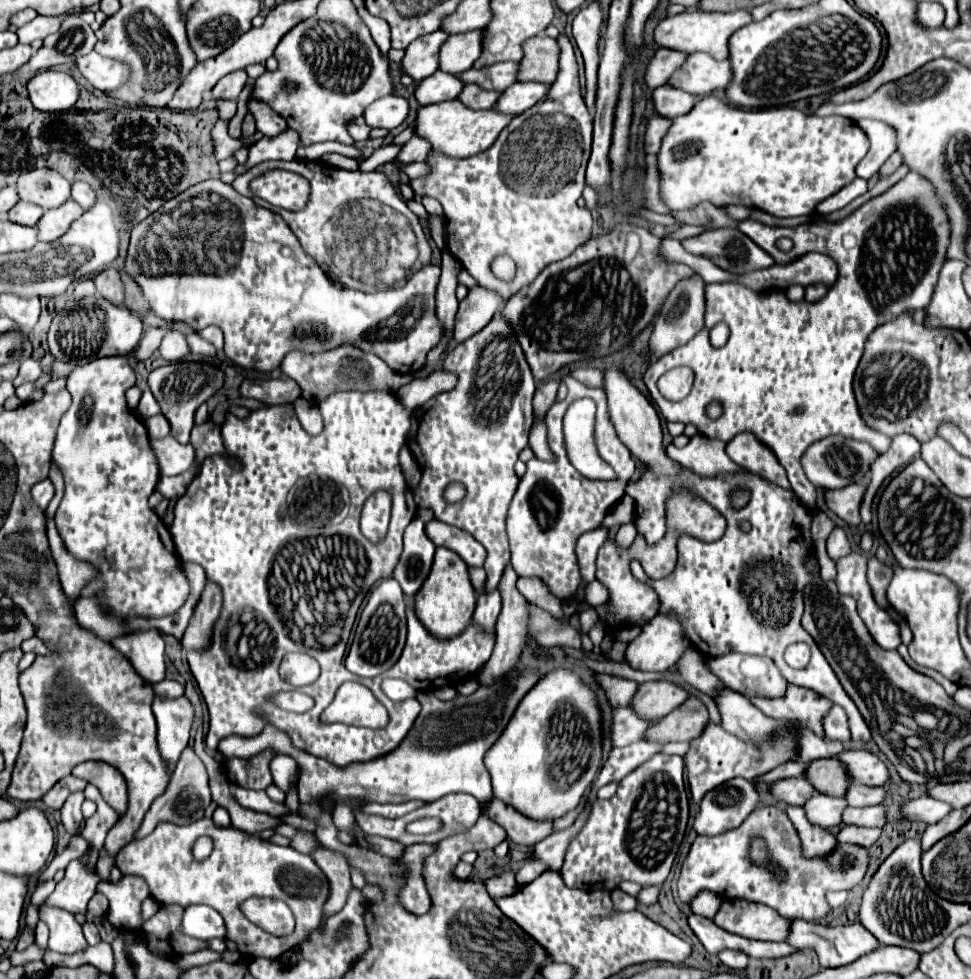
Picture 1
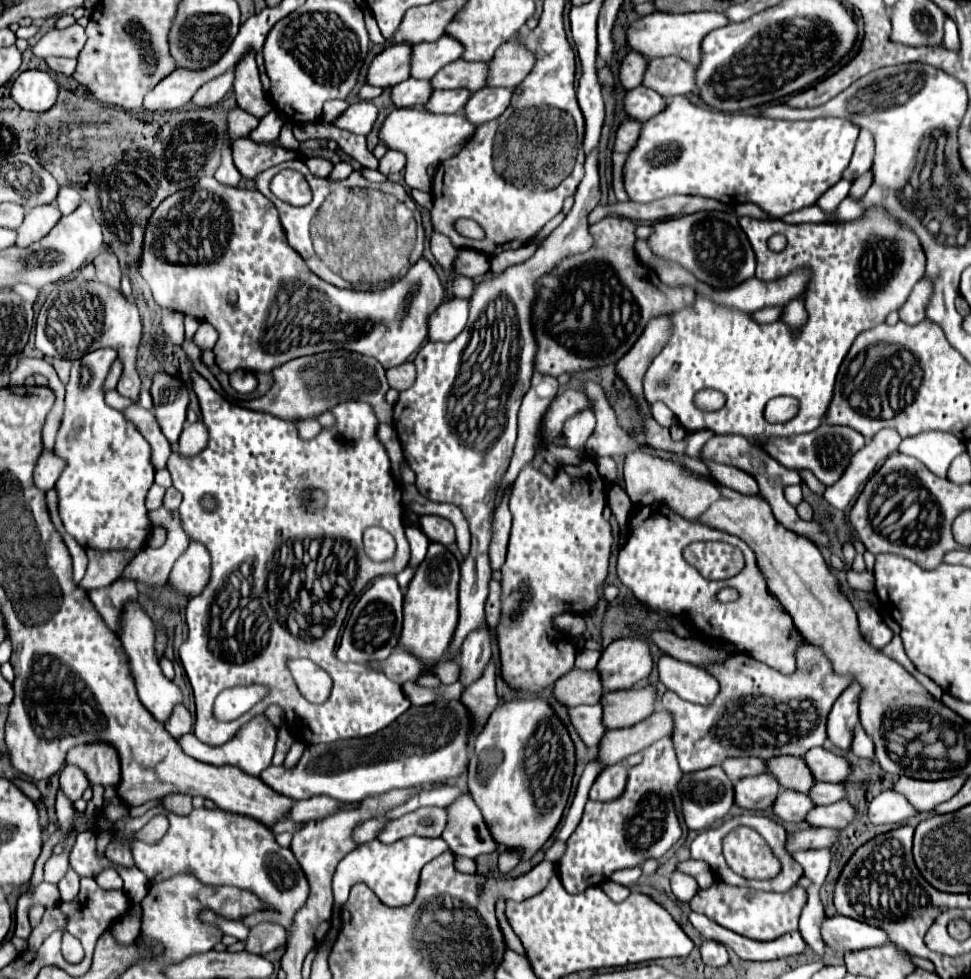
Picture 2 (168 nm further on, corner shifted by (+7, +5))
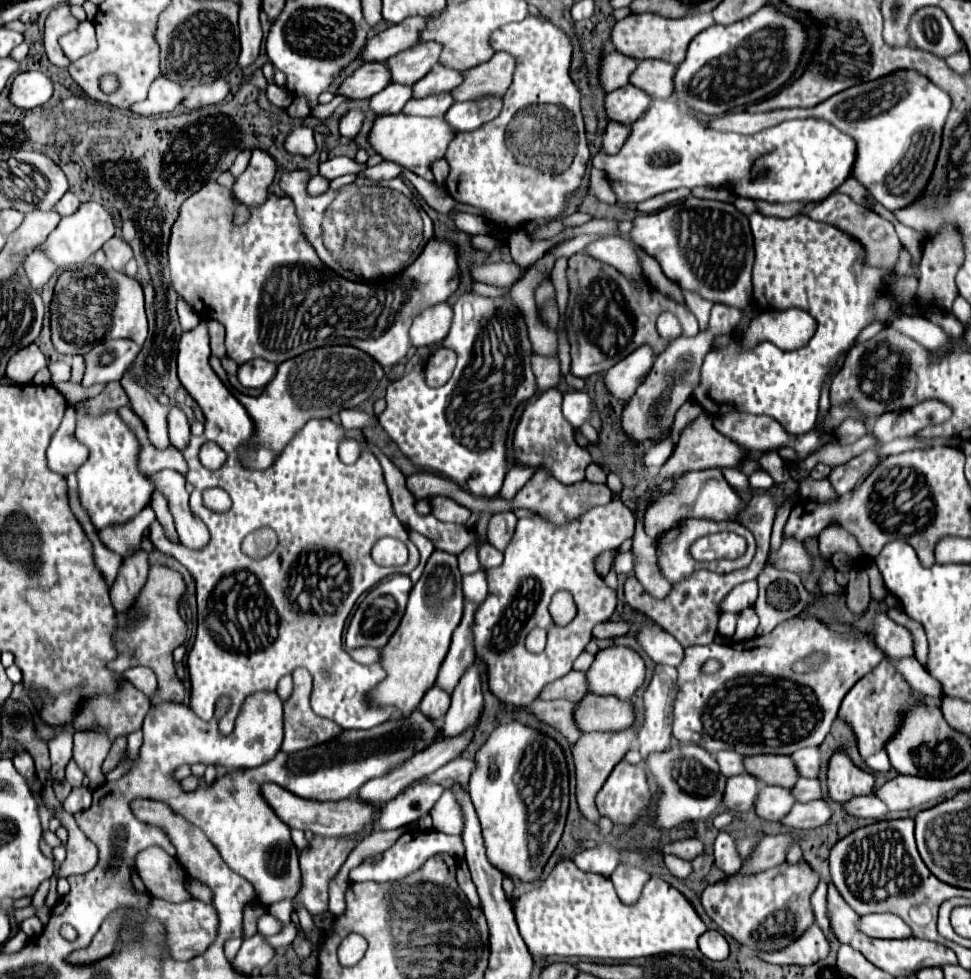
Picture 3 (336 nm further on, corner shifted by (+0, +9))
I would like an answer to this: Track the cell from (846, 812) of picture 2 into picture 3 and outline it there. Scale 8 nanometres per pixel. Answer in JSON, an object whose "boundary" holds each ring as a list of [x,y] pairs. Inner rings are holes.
{"boundary":[[[817,799],[809,803],[795,803],[793,811],[789,811],[789,815],[785,815],[781,823],[791,829],[807,831],[807,829],[821,827],[823,823],[829,821],[829,817],[831,817],[829,805],[823,799]]]}

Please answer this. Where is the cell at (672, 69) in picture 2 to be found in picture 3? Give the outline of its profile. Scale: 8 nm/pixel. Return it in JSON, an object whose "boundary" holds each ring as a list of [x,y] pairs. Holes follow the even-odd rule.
{"boundary":[[[661,59],[637,61],[637,69],[629,75],[629,83],[655,99],[667,99],[673,93],[675,65]]]}

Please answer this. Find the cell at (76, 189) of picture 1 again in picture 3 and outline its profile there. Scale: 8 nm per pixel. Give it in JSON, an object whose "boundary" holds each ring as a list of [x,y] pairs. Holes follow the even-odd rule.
{"boundary":[[[69,191],[69,193],[65,193],[59,201],[57,201],[57,205],[55,205],[55,211],[59,213],[59,215],[73,215],[77,209],[79,209],[79,199]]]}

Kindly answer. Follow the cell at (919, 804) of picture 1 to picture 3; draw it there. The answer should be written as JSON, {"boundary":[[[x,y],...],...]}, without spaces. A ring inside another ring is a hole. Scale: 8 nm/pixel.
{"boundary":[[[873,793],[871,795],[857,795],[851,801],[841,803],[845,811],[849,811],[853,817],[863,817],[863,819],[885,819],[887,807],[881,799],[877,799]]]}

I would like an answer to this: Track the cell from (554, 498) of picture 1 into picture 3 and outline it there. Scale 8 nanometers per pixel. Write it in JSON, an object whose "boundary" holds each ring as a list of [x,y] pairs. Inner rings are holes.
{"boundary":[[[615,501],[615,503],[609,503],[609,505],[605,505],[605,507],[595,507],[595,509],[591,509],[589,513],[585,513],[581,519],[575,519],[575,521],[571,521],[571,523],[565,523],[565,525],[553,525],[553,523],[549,523],[545,517],[541,517],[541,515],[537,515],[537,517],[533,517],[533,519],[519,519],[517,521],[517,527],[515,527],[515,533],[513,533],[513,537],[511,537],[511,541],[509,541],[509,545],[507,545],[507,549],[503,551],[503,555],[505,555],[505,559],[503,559],[503,563],[501,563],[501,567],[493,567],[493,569],[489,569],[489,571],[485,571],[487,573],[487,583],[489,583],[489,595],[487,595],[487,599],[477,607],[477,615],[473,615],[473,641],[475,641],[475,655],[477,655],[477,659],[481,659],[481,663],[485,663],[485,667],[489,667],[489,679],[487,679],[487,685],[489,685],[489,691],[499,699],[499,701],[503,701],[503,703],[513,703],[513,705],[525,705],[525,703],[531,703],[533,699],[537,699],[539,697],[539,691],[547,685],[547,683],[551,683],[551,681],[555,681],[555,679],[559,679],[559,677],[563,677],[563,675],[567,675],[569,671],[571,671],[571,667],[573,667],[573,661],[579,657],[579,653],[585,649],[585,645],[591,641],[591,629],[597,625],[597,623],[603,623],[603,621],[607,621],[611,615],[613,615],[613,611],[615,611],[615,605],[617,605],[617,595],[615,595],[615,591],[611,591],[607,585],[605,585],[605,581],[599,577],[599,573],[595,571],[595,557],[599,555],[599,553],[603,553],[603,551],[611,551],[611,549],[617,549],[617,547],[621,547],[621,543],[623,541],[627,541],[627,539],[631,539],[633,537],[633,533],[635,533],[635,517],[633,517],[633,513],[631,511],[625,511],[625,505],[623,503],[619,503],[619,501]],[[557,591],[569,591],[571,595],[573,595],[573,599],[575,599],[575,605],[577,605],[577,615],[575,615],[575,619],[569,623],[569,625],[553,625],[553,617],[549,615],[549,603],[551,603],[551,597],[557,593]],[[533,627],[541,627],[541,629],[547,629],[547,647],[545,647],[545,651],[543,653],[529,653],[527,649],[525,649],[525,635],[533,629]]]}

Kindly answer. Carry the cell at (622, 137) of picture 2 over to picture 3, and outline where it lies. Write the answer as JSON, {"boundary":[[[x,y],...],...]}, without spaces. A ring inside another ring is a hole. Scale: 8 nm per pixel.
{"boundary":[[[609,121],[601,135],[601,151],[607,155],[617,155],[617,151],[623,147],[627,135],[629,135],[629,129],[625,125]]]}

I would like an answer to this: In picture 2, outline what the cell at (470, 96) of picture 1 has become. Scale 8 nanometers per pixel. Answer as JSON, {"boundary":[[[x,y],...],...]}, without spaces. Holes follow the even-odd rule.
{"boundary":[[[442,89],[434,91],[430,101],[426,103],[428,111],[434,113],[458,113],[470,99],[470,91],[466,89]]]}

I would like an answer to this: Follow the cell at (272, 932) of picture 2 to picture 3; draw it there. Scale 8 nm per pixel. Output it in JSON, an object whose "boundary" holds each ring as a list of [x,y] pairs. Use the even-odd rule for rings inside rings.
{"boundary":[[[283,899],[269,907],[269,913],[275,915],[277,919],[281,919],[285,925],[291,921],[291,911],[293,911],[293,899]]]}

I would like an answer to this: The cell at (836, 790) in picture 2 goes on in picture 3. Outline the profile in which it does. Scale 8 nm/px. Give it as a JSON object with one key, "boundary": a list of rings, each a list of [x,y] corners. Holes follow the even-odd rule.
{"boundary":[[[799,777],[795,787],[793,787],[793,795],[797,801],[811,801],[811,799],[819,799],[823,797],[823,791],[821,791],[821,785],[817,779],[805,779],[805,777]]]}

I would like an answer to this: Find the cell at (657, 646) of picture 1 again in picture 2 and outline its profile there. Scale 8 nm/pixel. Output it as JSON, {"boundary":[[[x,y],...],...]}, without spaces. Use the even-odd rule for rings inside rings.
{"boundary":[[[622,637],[604,649],[596,669],[602,675],[600,679],[606,691],[628,689],[650,675],[654,667],[650,645],[642,637]]]}

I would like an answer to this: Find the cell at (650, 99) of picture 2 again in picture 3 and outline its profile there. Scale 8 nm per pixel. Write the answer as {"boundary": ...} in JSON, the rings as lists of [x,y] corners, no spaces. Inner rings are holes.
{"boundary":[[[625,85],[613,93],[605,95],[605,113],[609,121],[619,121],[621,125],[633,125],[649,107],[651,97],[633,85]]]}

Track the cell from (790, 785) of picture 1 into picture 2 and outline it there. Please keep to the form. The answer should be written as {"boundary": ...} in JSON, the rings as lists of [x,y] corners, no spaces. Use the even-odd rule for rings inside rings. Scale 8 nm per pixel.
{"boundary":[[[762,773],[756,777],[746,777],[734,785],[734,799],[736,805],[744,809],[770,809],[774,805],[774,799],[778,797],[780,783],[774,779],[774,775]]]}

